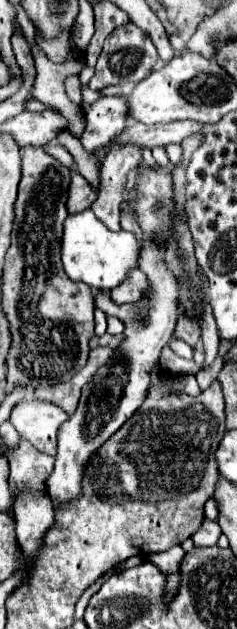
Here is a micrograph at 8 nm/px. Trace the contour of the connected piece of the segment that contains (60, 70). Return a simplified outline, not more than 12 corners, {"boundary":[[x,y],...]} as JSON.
{"boundary":[[29,45],[38,77],[32,97],[52,105],[80,137],[84,117],[62,81],[84,67],[72,55],[56,65],[38,45]]}

